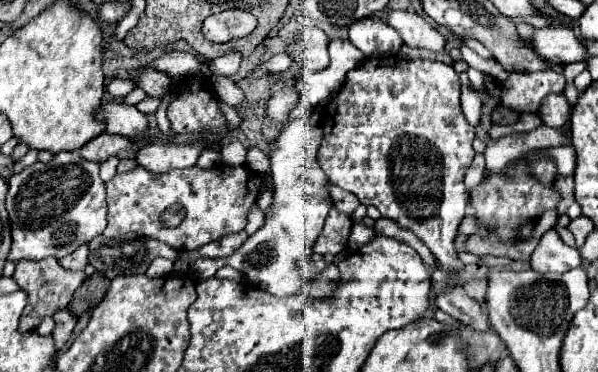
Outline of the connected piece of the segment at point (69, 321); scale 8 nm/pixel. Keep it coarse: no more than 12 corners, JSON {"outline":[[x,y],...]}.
{"outline":[[69,308],[55,312],[53,338],[63,348],[77,324]]}

